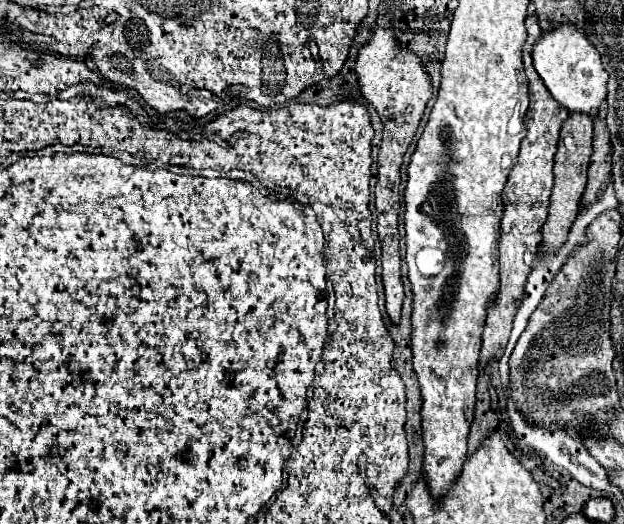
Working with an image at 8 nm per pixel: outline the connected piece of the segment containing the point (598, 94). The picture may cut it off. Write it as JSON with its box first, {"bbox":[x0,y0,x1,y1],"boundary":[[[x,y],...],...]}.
{"bbox":[533,24,607,116],"boundary":[[[563,24],[545,32],[543,38],[533,46],[533,66],[551,96],[569,112],[595,116],[605,102],[607,72],[601,66],[599,52],[595,50],[595,46],[591,46],[591,42],[587,42],[583,30]]]}

